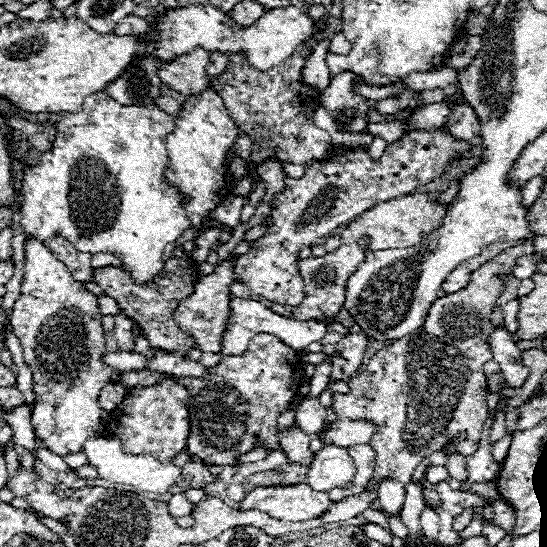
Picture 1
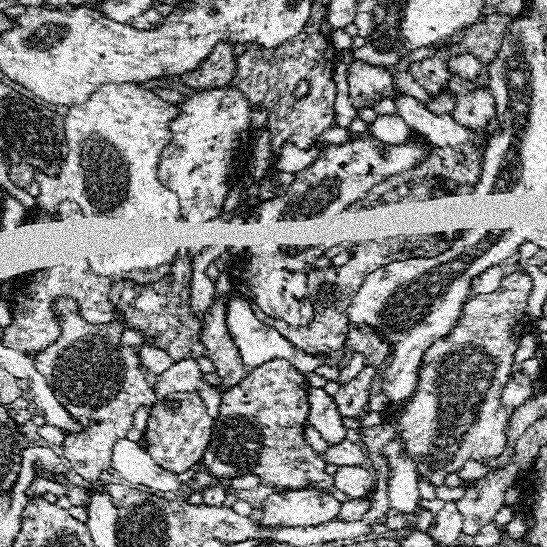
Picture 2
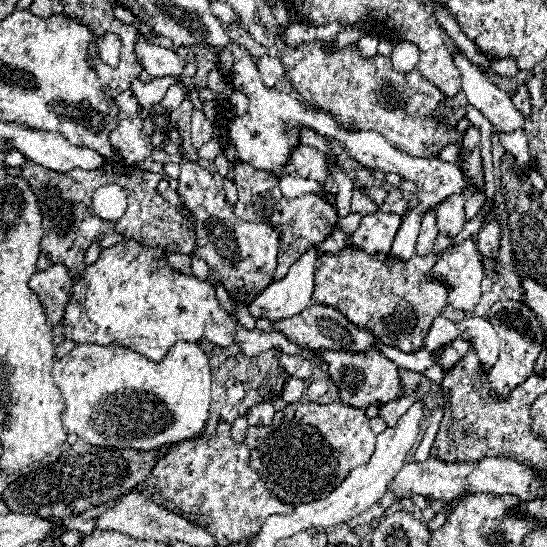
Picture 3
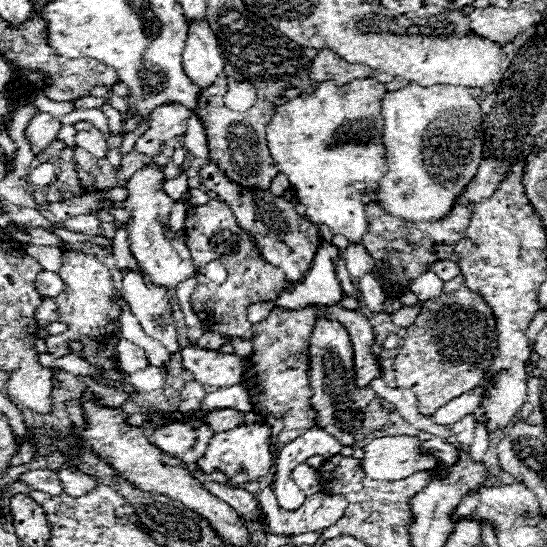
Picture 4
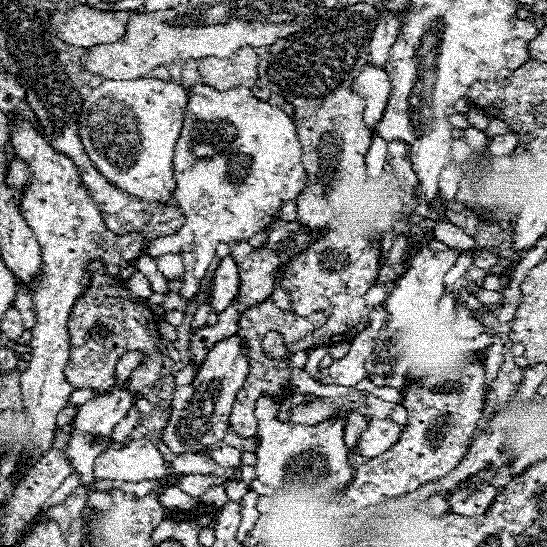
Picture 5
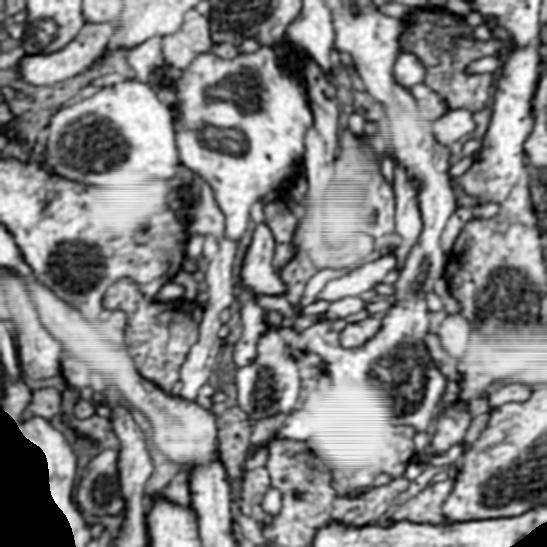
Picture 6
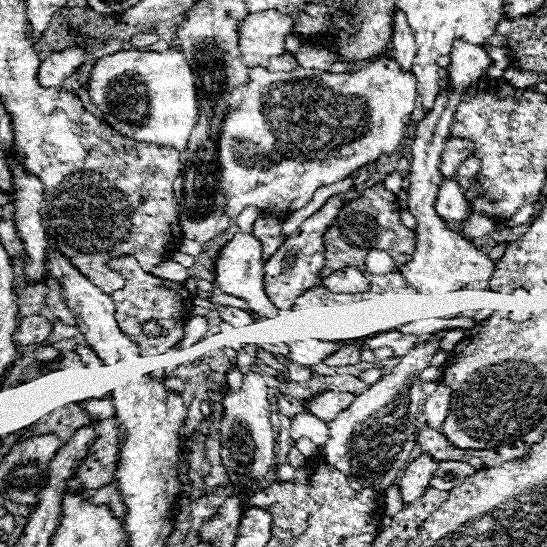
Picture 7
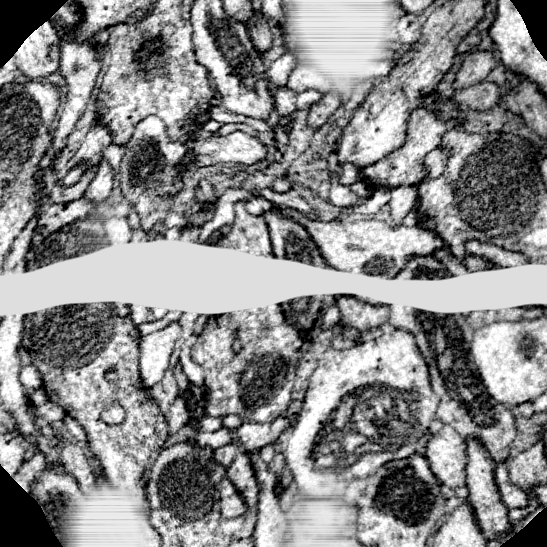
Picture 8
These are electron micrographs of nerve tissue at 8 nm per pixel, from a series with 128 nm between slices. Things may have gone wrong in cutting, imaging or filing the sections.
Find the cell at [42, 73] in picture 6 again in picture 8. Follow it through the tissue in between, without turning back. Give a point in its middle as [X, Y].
[531, 466]

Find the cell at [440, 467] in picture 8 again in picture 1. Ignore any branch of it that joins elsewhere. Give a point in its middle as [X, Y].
[187, 74]

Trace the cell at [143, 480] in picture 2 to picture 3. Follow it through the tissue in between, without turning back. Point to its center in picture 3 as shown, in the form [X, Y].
[370, 481]

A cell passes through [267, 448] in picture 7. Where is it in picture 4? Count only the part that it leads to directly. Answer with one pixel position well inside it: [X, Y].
[339, 410]

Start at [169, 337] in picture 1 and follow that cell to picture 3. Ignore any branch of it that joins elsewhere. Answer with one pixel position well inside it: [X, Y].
[240, 382]

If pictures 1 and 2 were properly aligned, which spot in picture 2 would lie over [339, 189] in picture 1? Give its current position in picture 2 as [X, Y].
[355, 161]

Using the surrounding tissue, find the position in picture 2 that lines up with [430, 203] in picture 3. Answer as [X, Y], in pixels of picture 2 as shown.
[366, 454]

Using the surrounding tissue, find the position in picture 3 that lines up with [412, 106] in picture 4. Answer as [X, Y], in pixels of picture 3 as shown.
[82, 377]

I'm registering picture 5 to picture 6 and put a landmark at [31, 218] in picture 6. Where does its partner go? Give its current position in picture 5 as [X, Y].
[37, 166]

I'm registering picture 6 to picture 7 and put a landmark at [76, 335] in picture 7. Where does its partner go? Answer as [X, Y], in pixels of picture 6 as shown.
[95, 385]

